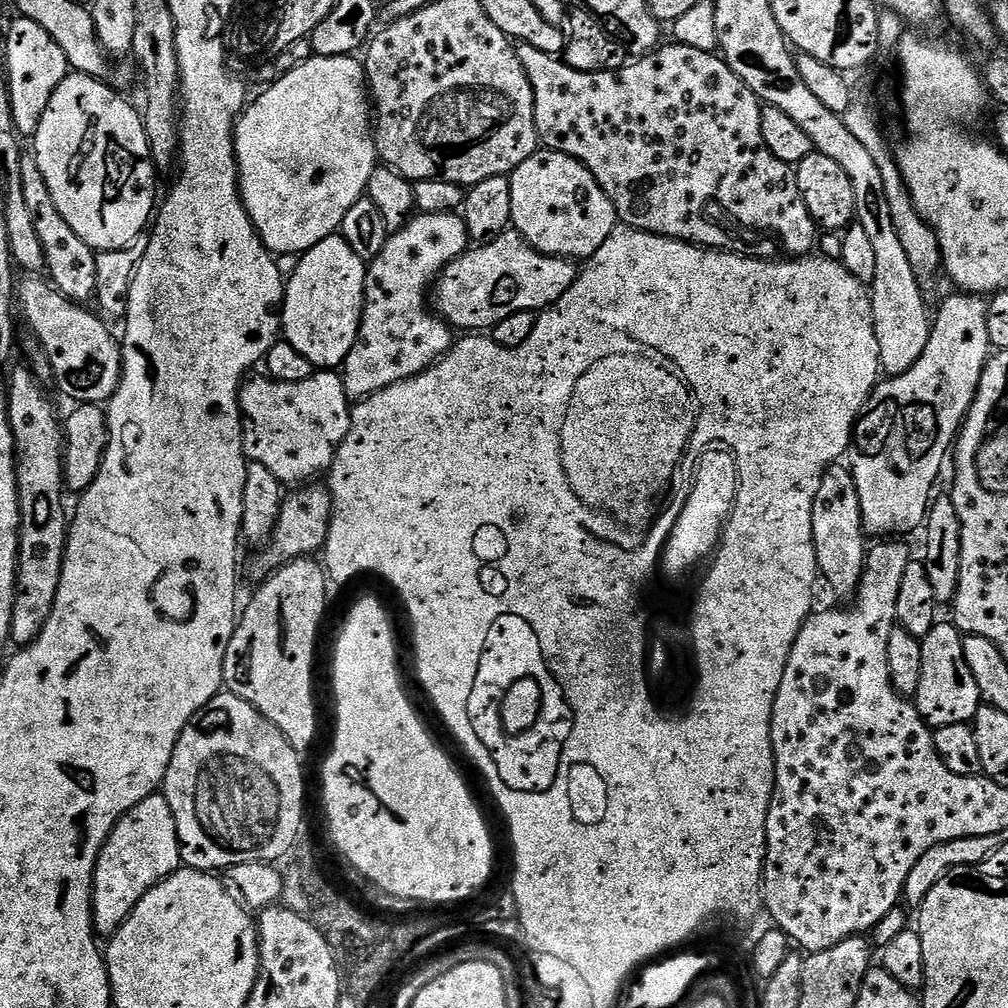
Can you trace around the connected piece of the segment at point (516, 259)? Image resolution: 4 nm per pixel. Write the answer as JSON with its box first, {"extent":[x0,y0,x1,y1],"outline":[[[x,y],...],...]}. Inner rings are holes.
{"extent":[434,230,578,330],"outline":[[[509,230],[463,252],[453,264],[444,267],[434,285],[434,308],[453,329],[491,330],[495,324],[502,322],[502,318],[510,318],[510,314],[539,313],[551,308],[562,294],[566,294],[566,290],[570,290],[570,286],[574,286],[577,275],[578,268],[573,261],[562,256],[544,256],[531,248],[516,231]]]}

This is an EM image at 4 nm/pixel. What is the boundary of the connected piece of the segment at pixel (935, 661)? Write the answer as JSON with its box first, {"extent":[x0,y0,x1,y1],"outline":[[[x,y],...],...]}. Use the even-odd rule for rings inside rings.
{"extent":[914,622,982,729],"outline":[[[937,622],[920,642],[920,685],[914,697],[920,717],[933,729],[967,724],[982,707],[978,682],[966,663],[964,636],[952,622]]]}

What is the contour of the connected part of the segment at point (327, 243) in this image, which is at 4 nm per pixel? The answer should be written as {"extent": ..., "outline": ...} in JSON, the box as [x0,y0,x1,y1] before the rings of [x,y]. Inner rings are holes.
{"extent":[280,234,367,369],"outline":[[[333,234],[303,253],[299,257],[295,272],[287,279],[284,299],[280,306],[281,331],[283,337],[300,354],[310,359],[315,369],[337,369],[349,356],[357,340],[361,314],[364,312],[366,272],[367,263],[354,253],[353,247],[344,240],[343,235]]]}

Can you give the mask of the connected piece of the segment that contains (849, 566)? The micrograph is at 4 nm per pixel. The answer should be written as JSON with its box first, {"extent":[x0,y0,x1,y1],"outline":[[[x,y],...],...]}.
{"extent":[812,462,869,601],"outline":[[[837,462],[825,471],[818,494],[815,495],[812,544],[816,551],[819,575],[828,579],[833,594],[844,599],[841,601],[851,601],[860,589],[864,560],[868,557],[869,549],[864,540],[866,541],[864,515],[856,480],[852,477],[851,467]]]}

